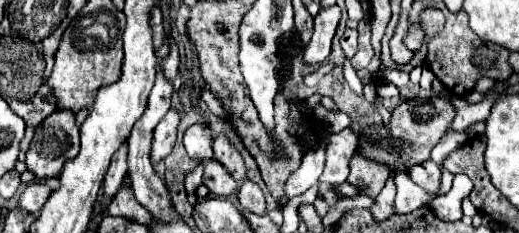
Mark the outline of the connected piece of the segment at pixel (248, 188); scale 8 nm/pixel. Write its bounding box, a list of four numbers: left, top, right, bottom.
[238,180,266,214]

